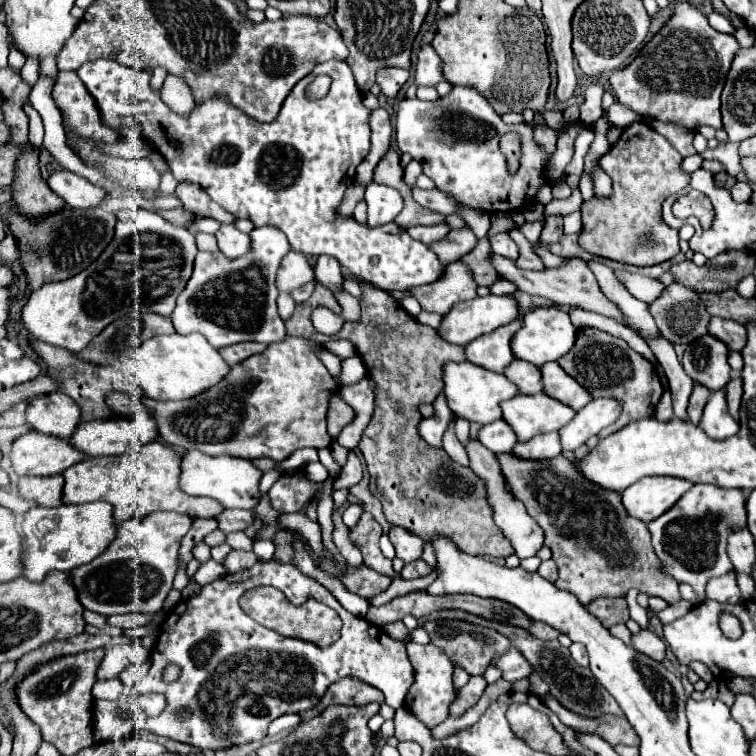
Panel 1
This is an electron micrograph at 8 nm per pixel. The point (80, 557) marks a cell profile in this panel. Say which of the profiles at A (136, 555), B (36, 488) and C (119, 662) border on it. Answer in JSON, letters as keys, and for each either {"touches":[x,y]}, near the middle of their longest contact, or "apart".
{"A":{"touches":[101,552]},"B":{"touches":[50,506]},"C":"apart"}

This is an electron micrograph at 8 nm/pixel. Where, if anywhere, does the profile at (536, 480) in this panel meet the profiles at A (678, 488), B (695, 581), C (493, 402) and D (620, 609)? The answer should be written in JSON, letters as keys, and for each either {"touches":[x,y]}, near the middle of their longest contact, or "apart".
{"A":{"touches":[629,512]},"B":{"touches":[658,558]},"C":"apart","D":{"touches":[604,597]}}

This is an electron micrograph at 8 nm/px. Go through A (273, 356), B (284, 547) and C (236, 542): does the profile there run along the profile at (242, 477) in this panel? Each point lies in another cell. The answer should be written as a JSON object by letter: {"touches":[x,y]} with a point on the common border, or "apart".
{"A":{"touches":[218,455]},"B":"apart","C":"apart"}

